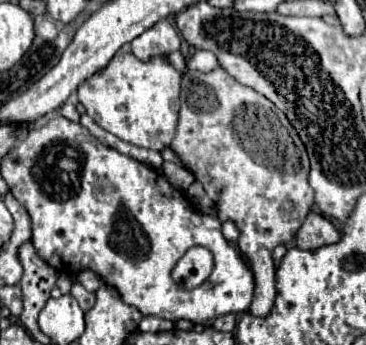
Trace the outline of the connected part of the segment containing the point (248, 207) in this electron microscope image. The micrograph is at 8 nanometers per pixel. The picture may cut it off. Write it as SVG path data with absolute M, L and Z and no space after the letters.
M223 68L211 72L185 70L181 80L181 114L177 134L171 142L171 150L185 162L197 182L203 184L207 196L215 202L217 218L221 222L231 220L241 230L239 248L251 262L255 272L255 300L249 312L259 318L267 318L275 304L275 266L271 252L279 244L289 244L303 224L305 216L313 206L315 192L309 186L309 156L297 130L291 126L287 116L263 94L239 84Z

